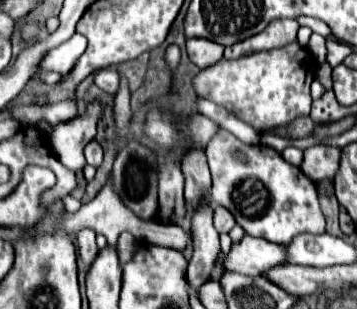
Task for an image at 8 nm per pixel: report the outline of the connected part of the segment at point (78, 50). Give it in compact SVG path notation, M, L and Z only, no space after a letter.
M75 34L69 42L53 48L53 50L43 58L43 62L39 64L39 70L37 70L37 74L33 76L33 80L39 80L39 74L41 74L43 70L55 70L55 72L59 72L61 76L65 76L65 74L75 66L77 58L85 52L85 48L87 48L87 38L83 38L81 34Z

